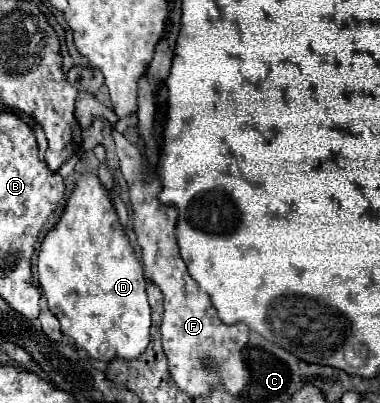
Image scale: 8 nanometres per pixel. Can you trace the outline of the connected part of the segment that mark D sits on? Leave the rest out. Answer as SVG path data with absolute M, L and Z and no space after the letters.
M82 174L64 204L58 224L46 234L38 258L38 282L46 294L48 308L62 324L62 334L80 350L96 360L138 358L150 340L150 306L146 300L146 280L142 264L136 258L128 236L108 198L108 190L96 174Z

